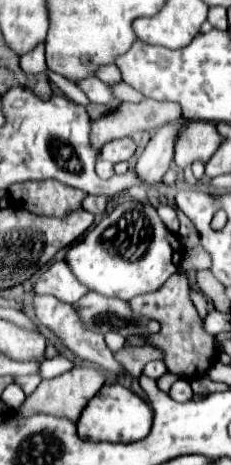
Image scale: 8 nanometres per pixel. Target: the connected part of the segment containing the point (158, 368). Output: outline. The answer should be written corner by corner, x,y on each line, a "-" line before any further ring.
149,361
145,373
147,373
147,377
151,377
151,379
159,379
161,375
167,373
167,367
165,367
163,361

